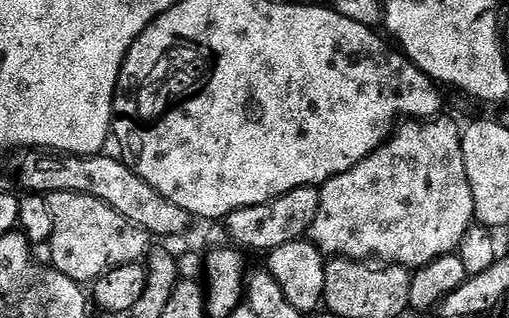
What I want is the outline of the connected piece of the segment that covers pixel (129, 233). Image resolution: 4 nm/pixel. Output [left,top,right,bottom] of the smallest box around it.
[48,193,149,286]

